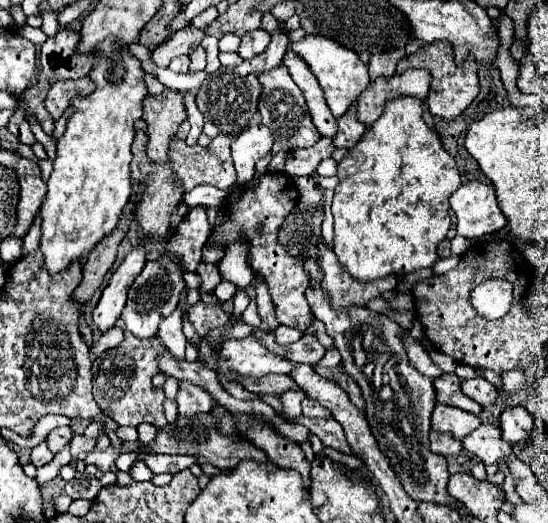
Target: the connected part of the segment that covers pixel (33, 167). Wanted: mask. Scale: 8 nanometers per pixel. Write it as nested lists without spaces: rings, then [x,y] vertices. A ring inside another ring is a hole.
[[[20,157],[16,161],[16,173],[20,181],[20,203],[18,203],[18,223],[16,223],[16,237],[24,237],[30,229],[34,217],[38,215],[38,209],[44,201],[46,183],[40,179],[40,167],[32,159]]]

